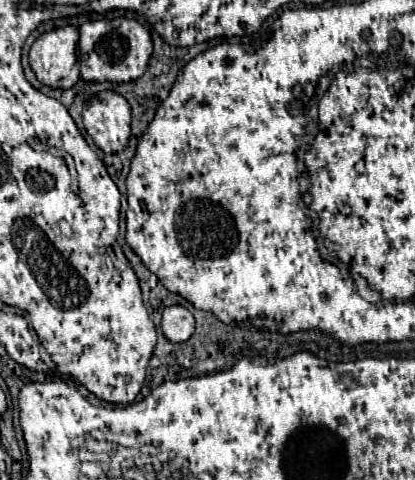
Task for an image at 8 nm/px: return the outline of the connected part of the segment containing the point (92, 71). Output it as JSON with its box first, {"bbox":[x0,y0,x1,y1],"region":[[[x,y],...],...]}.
{"bbox":[80,19,152,81],"region":[[[96,19],[80,25],[80,69],[82,79],[86,81],[132,81],[138,79],[152,55],[152,37],[150,31],[136,19]]]}

